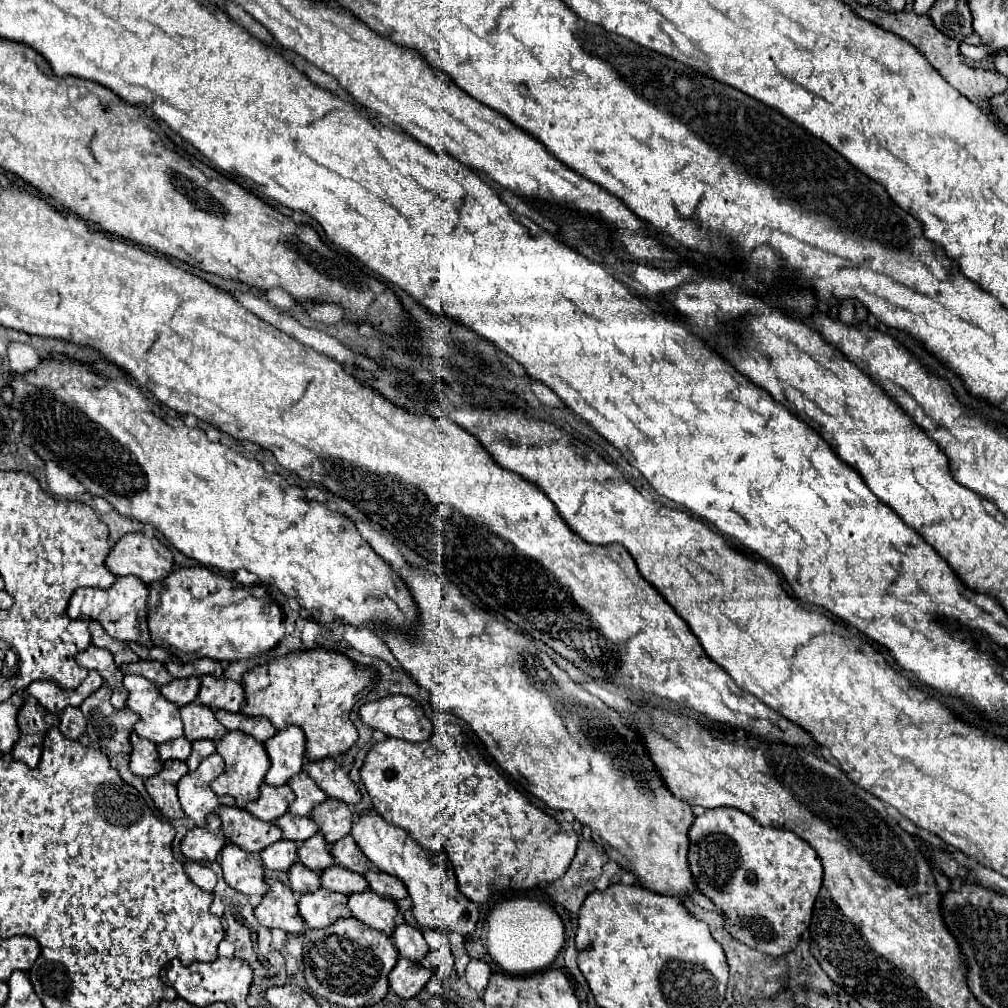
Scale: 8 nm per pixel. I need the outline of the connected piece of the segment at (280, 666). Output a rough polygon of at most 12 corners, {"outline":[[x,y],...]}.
{"outline":[[323,649],[243,675],[241,713],[301,727],[307,761],[357,741],[371,667]]}

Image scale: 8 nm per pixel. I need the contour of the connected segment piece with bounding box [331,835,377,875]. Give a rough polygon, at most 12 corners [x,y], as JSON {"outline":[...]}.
{"outline":[[351,835],[331,847],[337,865],[365,875],[377,869]]}

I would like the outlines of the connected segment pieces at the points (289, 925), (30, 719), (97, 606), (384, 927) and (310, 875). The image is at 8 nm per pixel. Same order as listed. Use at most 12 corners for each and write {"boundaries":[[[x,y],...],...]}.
{"boundaries":[[[277,879],[255,907],[261,925],[301,933],[297,895]],[[33,697],[17,715],[21,739],[13,759],[35,767],[49,729],[47,711]],[[135,577],[77,589],[71,619],[101,623],[119,641],[153,647],[149,589]],[[373,891],[349,897],[349,911],[373,929],[391,935],[397,903]],[[297,861],[289,869],[295,893],[315,893],[319,875]]]}

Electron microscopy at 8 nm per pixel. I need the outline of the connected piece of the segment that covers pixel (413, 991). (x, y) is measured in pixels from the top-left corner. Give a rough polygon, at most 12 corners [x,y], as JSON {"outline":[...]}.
{"outline":[[399,957],[389,987],[411,999],[425,987],[431,971]]}

